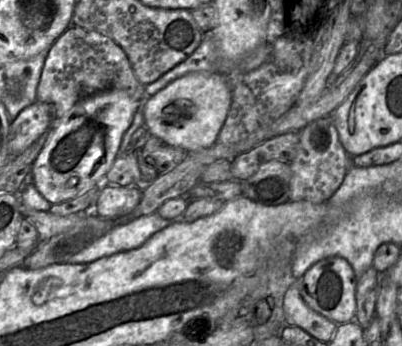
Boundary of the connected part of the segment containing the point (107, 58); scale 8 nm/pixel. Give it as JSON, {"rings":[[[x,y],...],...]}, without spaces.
{"rings":[[[72,24],[49,49],[37,100],[55,108],[58,120],[81,99],[108,89],[123,90],[139,103],[146,95],[145,85],[137,79],[126,53],[112,38]]]}

